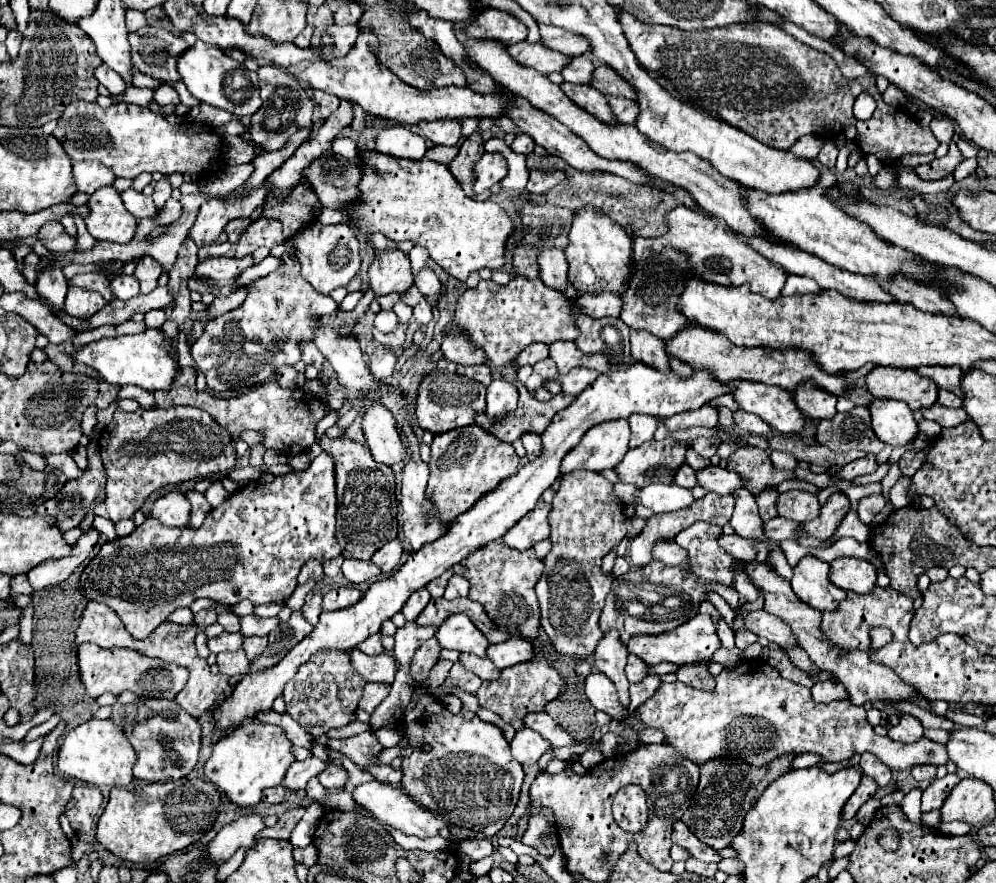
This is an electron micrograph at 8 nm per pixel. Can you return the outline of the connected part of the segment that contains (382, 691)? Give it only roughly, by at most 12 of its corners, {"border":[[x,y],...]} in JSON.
{"border":[[367,683],[359,709],[373,709],[389,695],[389,685]]}

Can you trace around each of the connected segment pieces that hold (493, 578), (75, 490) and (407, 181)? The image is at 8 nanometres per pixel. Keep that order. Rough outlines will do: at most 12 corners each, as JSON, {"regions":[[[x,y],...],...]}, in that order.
{"regions":[[[493,541],[453,565],[507,635],[537,639],[543,561]],[[97,441],[81,479],[41,507],[59,531],[69,531],[93,511],[105,493],[105,469]],[[359,149],[359,233],[457,281],[499,269],[511,217],[449,167]]]}

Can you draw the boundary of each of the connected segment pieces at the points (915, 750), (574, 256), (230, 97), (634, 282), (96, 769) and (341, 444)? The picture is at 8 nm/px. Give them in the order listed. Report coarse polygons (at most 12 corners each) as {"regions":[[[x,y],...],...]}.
{"regions":[[[763,659],[713,691],[663,683],[635,709],[697,765],[787,753],[945,765],[927,737],[877,735],[849,699],[815,703]],[[597,207],[573,215],[565,257],[583,293],[621,293],[631,237]],[[197,41],[177,61],[181,81],[201,103],[233,115],[261,107],[257,75],[241,87],[225,77],[243,65]],[[679,205],[633,239],[621,319],[681,331],[685,279],[775,299],[787,273],[721,219]],[[111,719],[71,729],[57,771],[125,787],[135,751]],[[321,437],[335,461],[337,539],[371,559],[397,537],[393,471],[351,439]]]}

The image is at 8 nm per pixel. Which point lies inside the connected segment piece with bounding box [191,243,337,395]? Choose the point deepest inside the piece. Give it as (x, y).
(244, 347)

